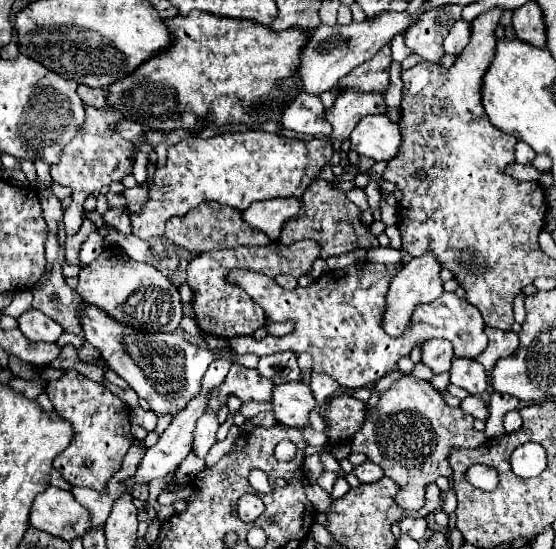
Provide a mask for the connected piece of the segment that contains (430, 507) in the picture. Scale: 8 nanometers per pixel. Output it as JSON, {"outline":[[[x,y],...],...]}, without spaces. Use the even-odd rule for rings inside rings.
{"outline":[[[431,484],[431,486],[427,486],[427,502],[425,502],[425,506],[421,510],[417,510],[417,512],[411,512],[411,516],[425,518],[427,514],[431,514],[431,512],[435,512],[439,508],[441,508],[441,490],[437,488],[437,484]]]}

